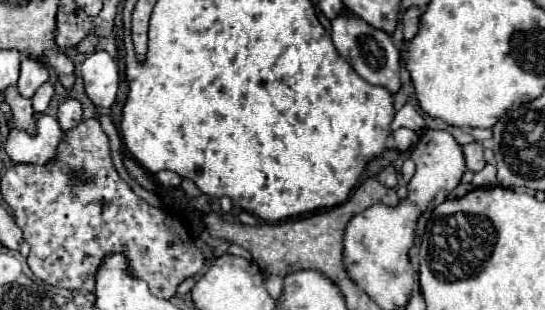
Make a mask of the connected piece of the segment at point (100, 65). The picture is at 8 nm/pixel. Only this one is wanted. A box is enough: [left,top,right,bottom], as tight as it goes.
[82,51,118,109]

